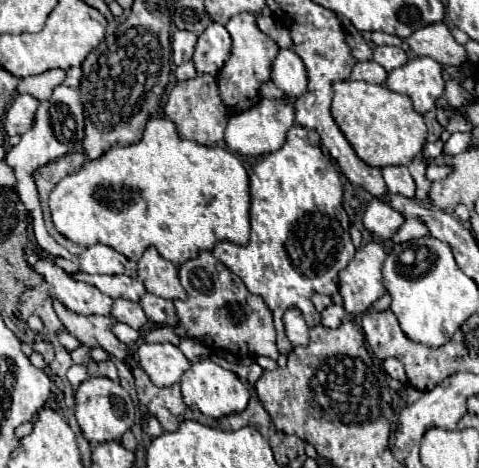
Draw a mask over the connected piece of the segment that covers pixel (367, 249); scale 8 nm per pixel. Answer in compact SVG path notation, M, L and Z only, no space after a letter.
M370 241L362 245L354 259L340 271L340 295L342 305L348 313L360 315L372 307L376 299L386 293L382 285L382 263L386 259L386 251L382 243Z

